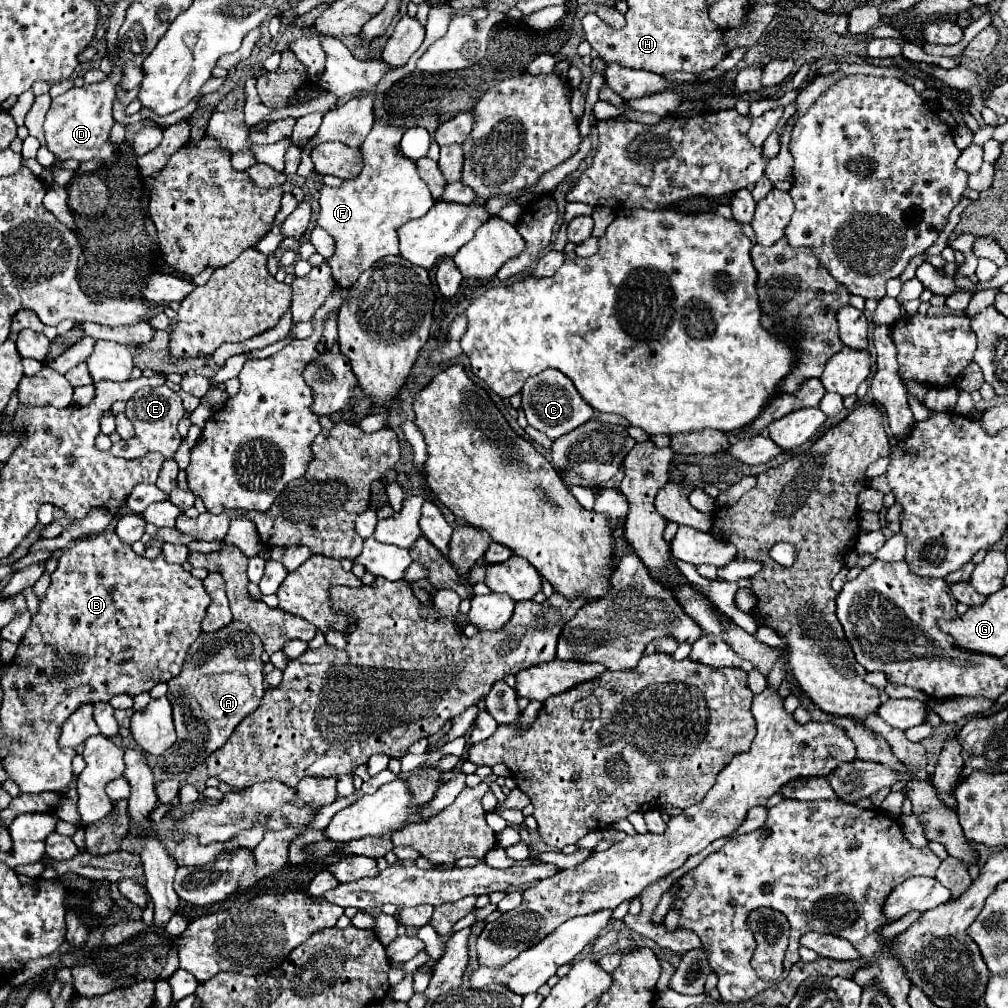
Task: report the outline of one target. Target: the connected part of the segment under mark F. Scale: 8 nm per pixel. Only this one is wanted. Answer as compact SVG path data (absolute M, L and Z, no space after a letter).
M375 119L373 131L361 145L365 167L341 187L323 187L319 197L319 217L317 225L323 227L335 239L335 255L327 261L333 279L341 287L351 287L357 277L367 271L375 261L387 255L399 255L397 229L411 219L423 217L433 205L433 197L417 173L411 159L397 155L397 145L401 141L403 129L385 125Z

